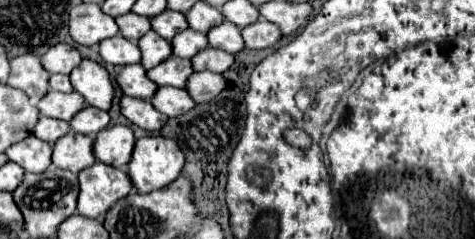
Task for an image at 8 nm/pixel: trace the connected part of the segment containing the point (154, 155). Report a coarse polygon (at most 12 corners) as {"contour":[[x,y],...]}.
{"contour":[[137,139],[129,175],[139,193],[173,183],[185,157],[173,139]]}

